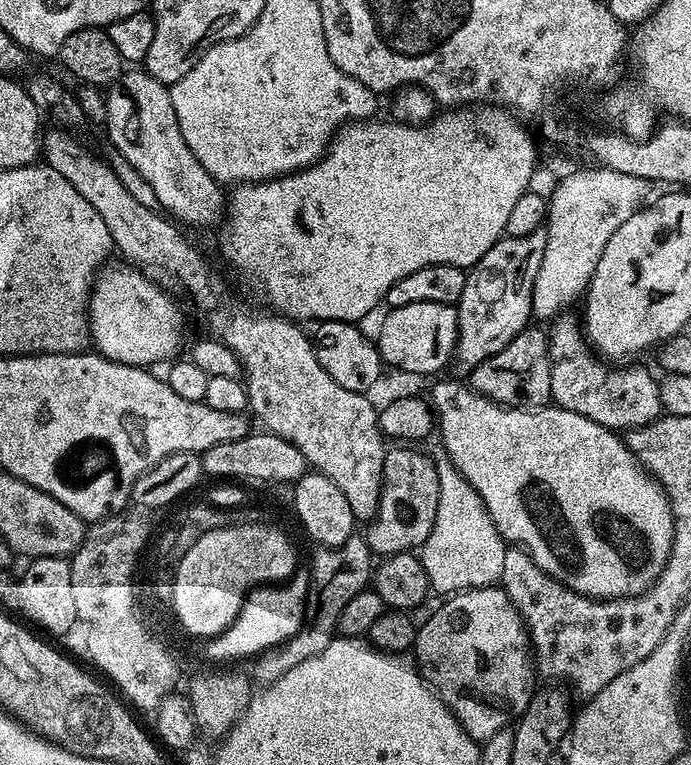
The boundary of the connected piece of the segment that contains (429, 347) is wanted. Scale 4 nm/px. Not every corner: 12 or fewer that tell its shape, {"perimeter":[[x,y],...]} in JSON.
{"perimeter":[[393,308],[374,343],[392,368],[432,376],[453,359],[456,310]]}

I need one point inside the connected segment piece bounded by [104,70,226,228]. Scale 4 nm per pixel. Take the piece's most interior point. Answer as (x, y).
(140, 120)

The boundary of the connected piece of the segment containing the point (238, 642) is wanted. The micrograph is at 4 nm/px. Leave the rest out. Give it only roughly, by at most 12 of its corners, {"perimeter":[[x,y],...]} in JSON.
{"perimeter":[[311,569],[294,587],[260,586],[211,637],[216,662],[255,657],[299,630]]}

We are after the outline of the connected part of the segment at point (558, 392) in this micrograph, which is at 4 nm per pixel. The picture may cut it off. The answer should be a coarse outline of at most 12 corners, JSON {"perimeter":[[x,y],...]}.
{"perimeter":[[557,315],[547,333],[552,400],[603,428],[661,415],[644,368],[608,368],[582,324]]}

